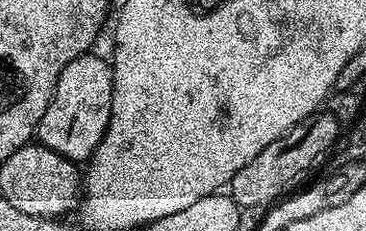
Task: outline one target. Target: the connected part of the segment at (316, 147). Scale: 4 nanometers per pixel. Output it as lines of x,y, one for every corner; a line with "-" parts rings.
326,111
308,117
300,125
293,126
285,135
281,135
281,139
269,143
269,147
265,147
265,151
261,151
257,159
249,159
249,163
245,163
245,167
241,167
241,171
233,175
229,195
243,211
262,210
276,204
280,199
296,192
312,176
310,173
330,155
335,140
337,145
340,140
339,132
339,120

